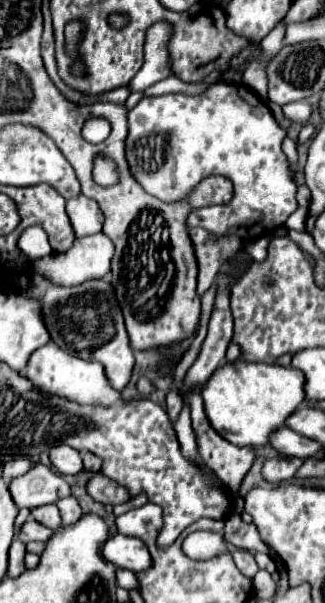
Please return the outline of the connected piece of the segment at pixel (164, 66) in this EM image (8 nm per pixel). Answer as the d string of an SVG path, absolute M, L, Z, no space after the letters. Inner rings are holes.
M156 22L148 30L144 44L144 64L130 82L132 92L142 92L160 80L174 76L170 54L168 54L170 36L172 36L172 26L168 22Z

